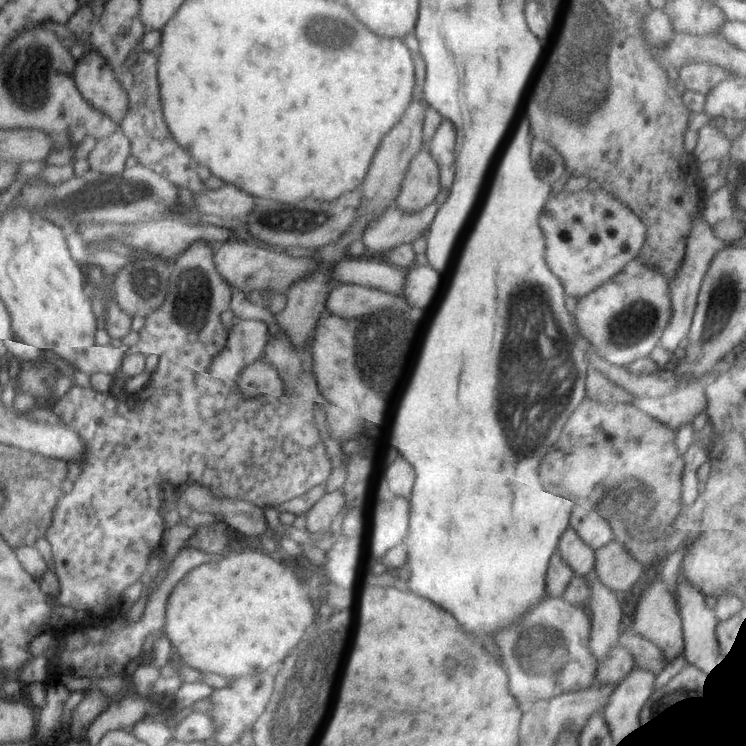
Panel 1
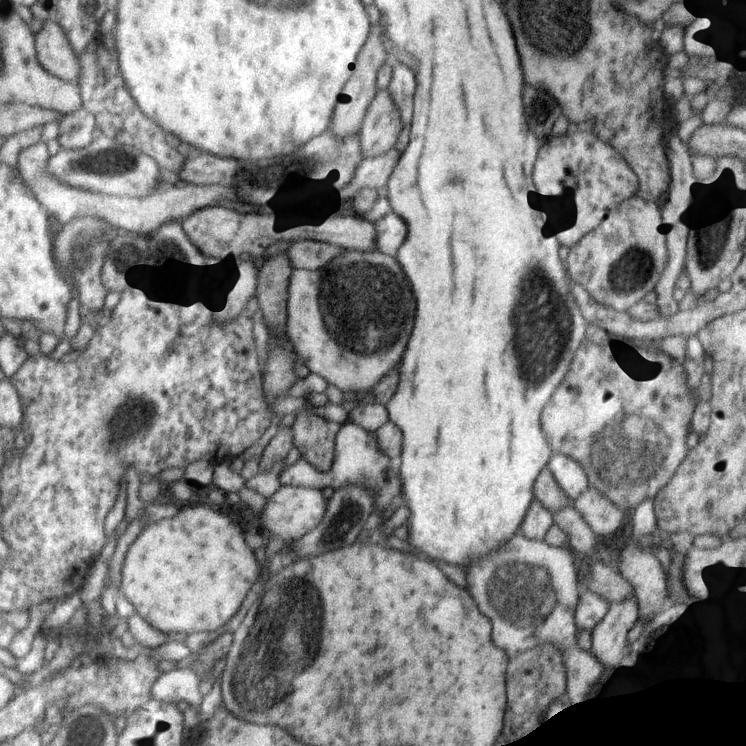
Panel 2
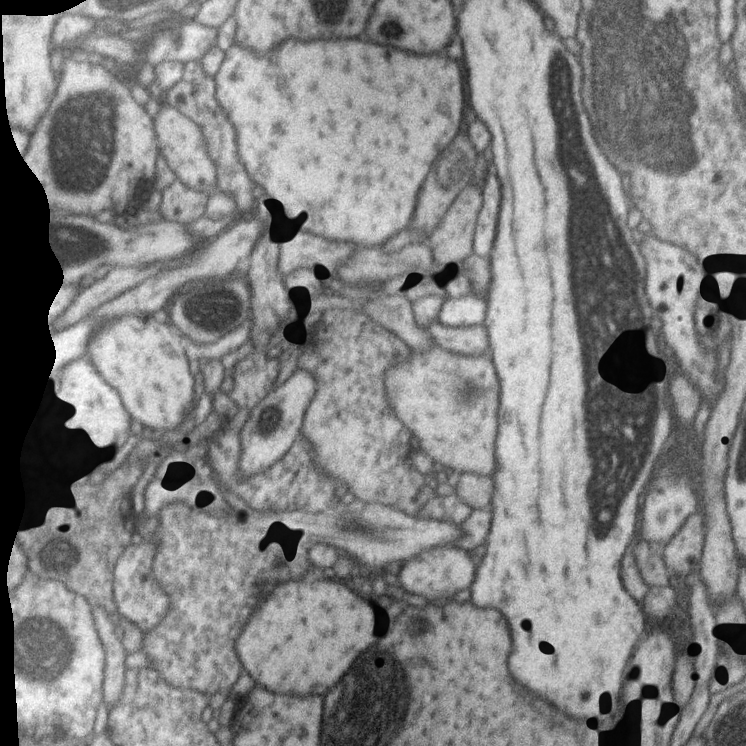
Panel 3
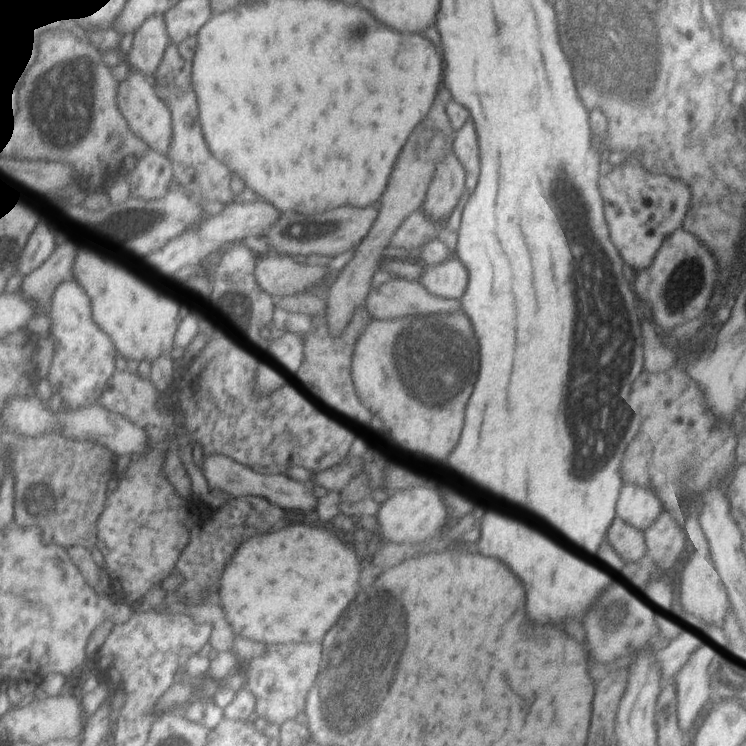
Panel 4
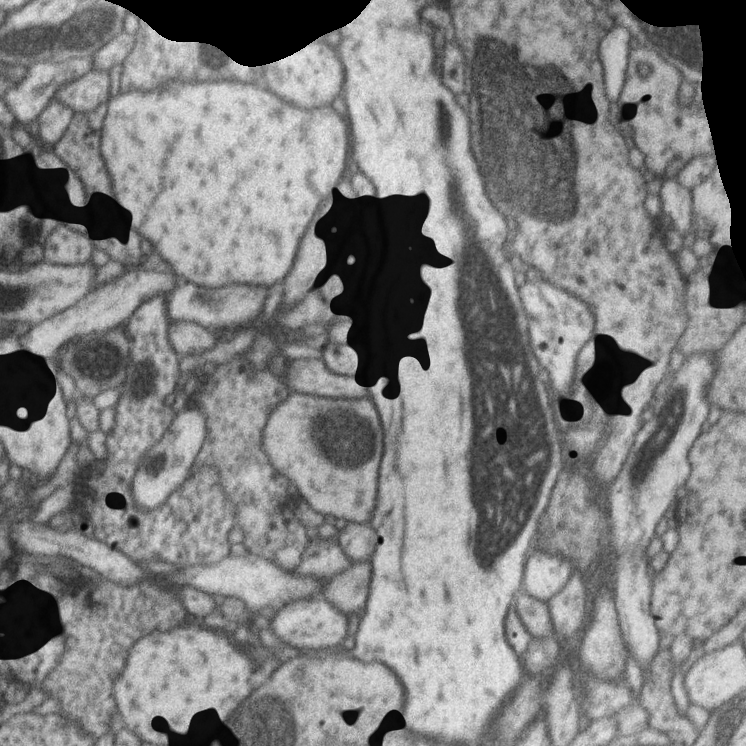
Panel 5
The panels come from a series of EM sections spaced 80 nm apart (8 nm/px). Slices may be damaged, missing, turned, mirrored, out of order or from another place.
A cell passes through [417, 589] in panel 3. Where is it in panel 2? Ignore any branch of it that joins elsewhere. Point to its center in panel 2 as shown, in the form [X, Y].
[292, 513]

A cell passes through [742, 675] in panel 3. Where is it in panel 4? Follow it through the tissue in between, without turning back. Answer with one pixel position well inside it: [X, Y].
[679, 651]

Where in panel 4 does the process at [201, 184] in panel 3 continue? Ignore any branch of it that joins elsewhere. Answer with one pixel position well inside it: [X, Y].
[146, 114]

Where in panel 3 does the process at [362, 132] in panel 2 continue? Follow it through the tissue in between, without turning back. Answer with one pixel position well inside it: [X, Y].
[453, 242]

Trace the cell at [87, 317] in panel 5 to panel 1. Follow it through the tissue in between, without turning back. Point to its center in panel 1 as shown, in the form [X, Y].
[228, 202]

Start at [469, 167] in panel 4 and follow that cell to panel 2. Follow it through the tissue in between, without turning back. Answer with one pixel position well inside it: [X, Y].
[402, 89]

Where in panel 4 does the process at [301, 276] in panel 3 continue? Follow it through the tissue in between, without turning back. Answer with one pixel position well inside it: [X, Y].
[280, 276]

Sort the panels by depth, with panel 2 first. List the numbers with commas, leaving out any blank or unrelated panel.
2, 1, 4, 5, 3

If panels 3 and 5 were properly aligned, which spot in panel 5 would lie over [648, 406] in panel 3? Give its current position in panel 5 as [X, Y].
[533, 457]

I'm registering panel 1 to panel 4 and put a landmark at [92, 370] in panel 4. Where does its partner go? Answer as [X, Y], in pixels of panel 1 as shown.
[50, 384]

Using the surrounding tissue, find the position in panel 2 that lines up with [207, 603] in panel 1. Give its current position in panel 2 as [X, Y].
[166, 560]

